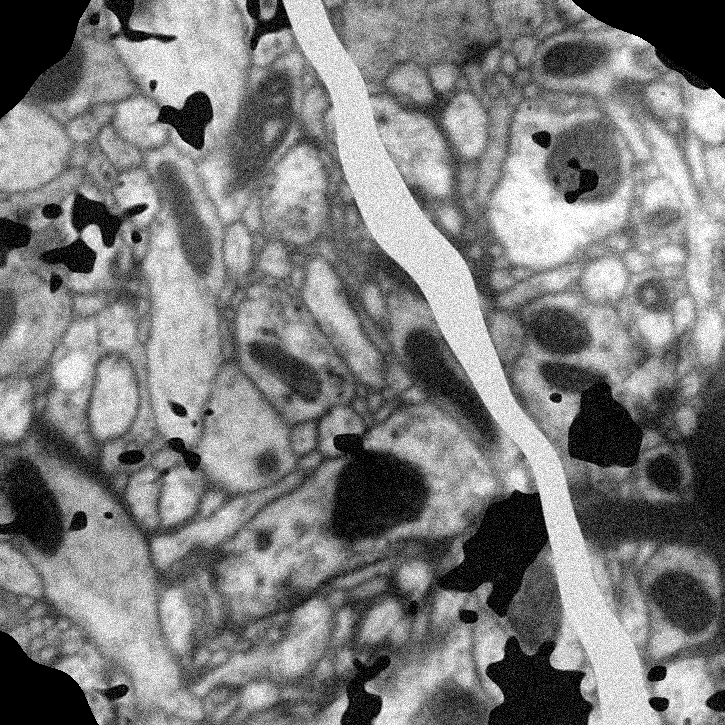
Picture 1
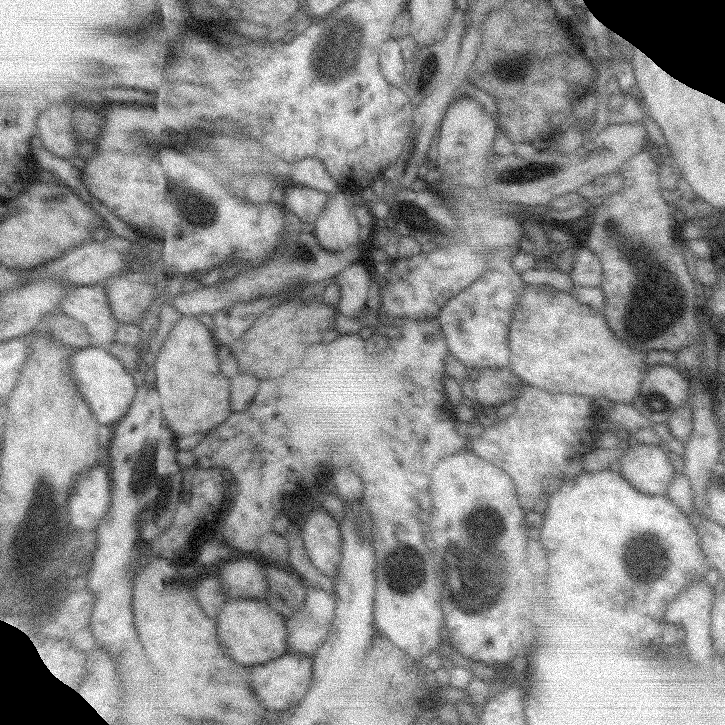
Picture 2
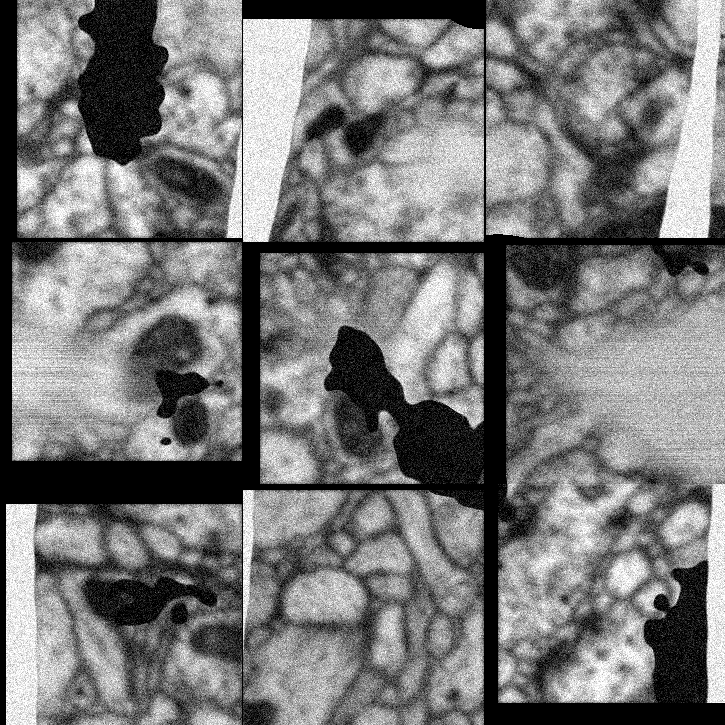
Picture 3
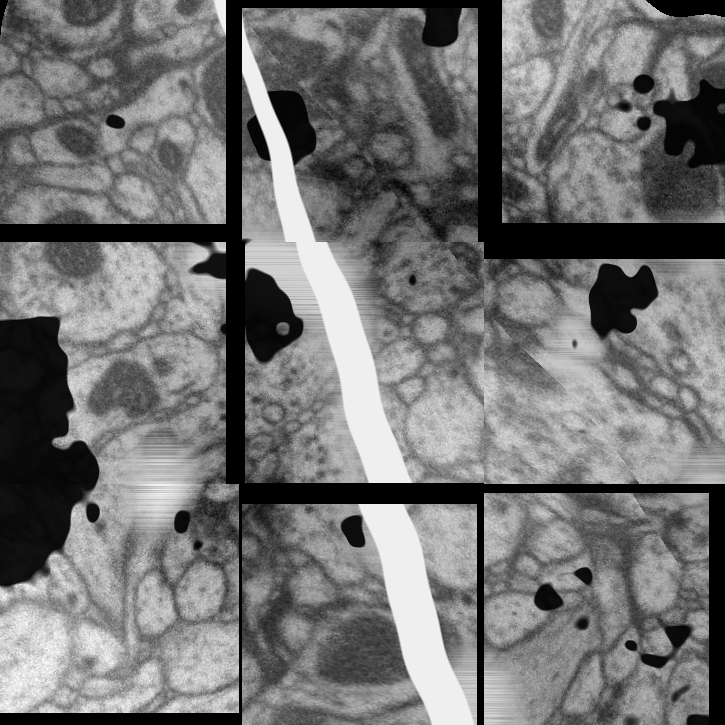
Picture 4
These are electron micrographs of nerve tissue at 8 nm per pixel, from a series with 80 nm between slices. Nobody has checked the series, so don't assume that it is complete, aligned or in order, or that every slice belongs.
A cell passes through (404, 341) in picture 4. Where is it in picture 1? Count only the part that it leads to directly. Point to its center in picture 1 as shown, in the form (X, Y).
(341, 427)

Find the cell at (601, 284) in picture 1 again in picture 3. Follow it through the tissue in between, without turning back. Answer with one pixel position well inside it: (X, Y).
(625, 451)

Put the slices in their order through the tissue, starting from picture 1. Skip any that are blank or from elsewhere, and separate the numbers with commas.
1, 4, 2, 3

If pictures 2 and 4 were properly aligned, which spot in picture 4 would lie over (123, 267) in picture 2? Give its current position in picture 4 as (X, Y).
(589, 536)

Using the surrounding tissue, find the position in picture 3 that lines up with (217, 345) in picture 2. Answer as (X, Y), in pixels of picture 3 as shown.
(73, 718)

